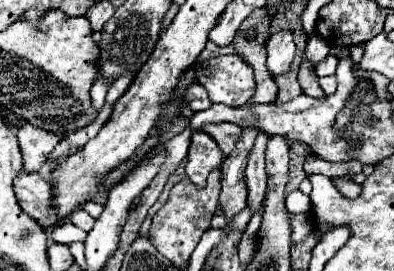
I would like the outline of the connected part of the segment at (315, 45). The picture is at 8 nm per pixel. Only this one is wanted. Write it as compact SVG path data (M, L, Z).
M312 36L312 38L308 40L306 54L310 56L310 60L312 60L314 66L316 66L320 60L324 60L328 52L330 52L330 46L328 46L328 42L324 42L320 36Z

